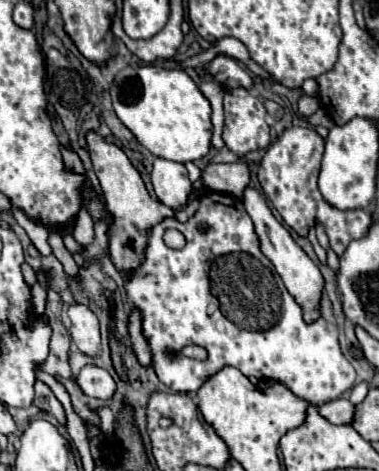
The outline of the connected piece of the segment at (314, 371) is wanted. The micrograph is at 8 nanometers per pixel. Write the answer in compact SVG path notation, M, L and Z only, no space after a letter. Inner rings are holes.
M207 190L207 194L199 198L199 208L195 216L191 216L187 222L179 222L177 218L169 216L153 226L149 230L145 246L145 260L141 262L141 266L137 266L137 270L129 270L129 274L123 274L123 282L131 306L141 314L141 332L153 354L155 374L173 392L195 392L211 374L215 374L223 366L235 366L249 378L273 378L293 390L293 394L305 398L309 404L315 406L335 400L343 392L353 388L355 368L349 364L339 348L337 326L329 324L325 318L305 322L301 306L287 292L279 274L273 270L273 264L261 254L253 222L245 212L241 200L235 200L229 194ZM167 228L175 228L185 236L187 242L181 250L165 246L163 234ZM219 256L221 286L219 290L213 290L209 270ZM191 344L205 348L209 354L207 360L195 360L179 354L185 346ZM165 348L173 350L175 358L169 358L165 354Z

